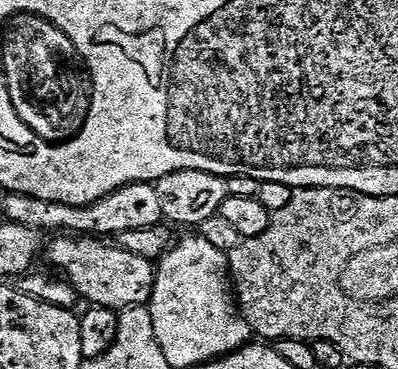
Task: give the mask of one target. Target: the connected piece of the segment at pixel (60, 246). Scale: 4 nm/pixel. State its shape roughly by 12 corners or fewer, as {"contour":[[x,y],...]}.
{"contour":[[104,238],[46,252],[81,301],[113,310],[151,301],[157,265]]}

